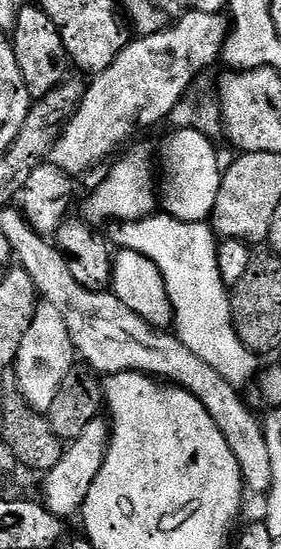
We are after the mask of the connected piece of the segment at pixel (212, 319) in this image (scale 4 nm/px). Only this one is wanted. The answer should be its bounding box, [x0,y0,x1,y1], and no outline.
[118,213,261,389]

